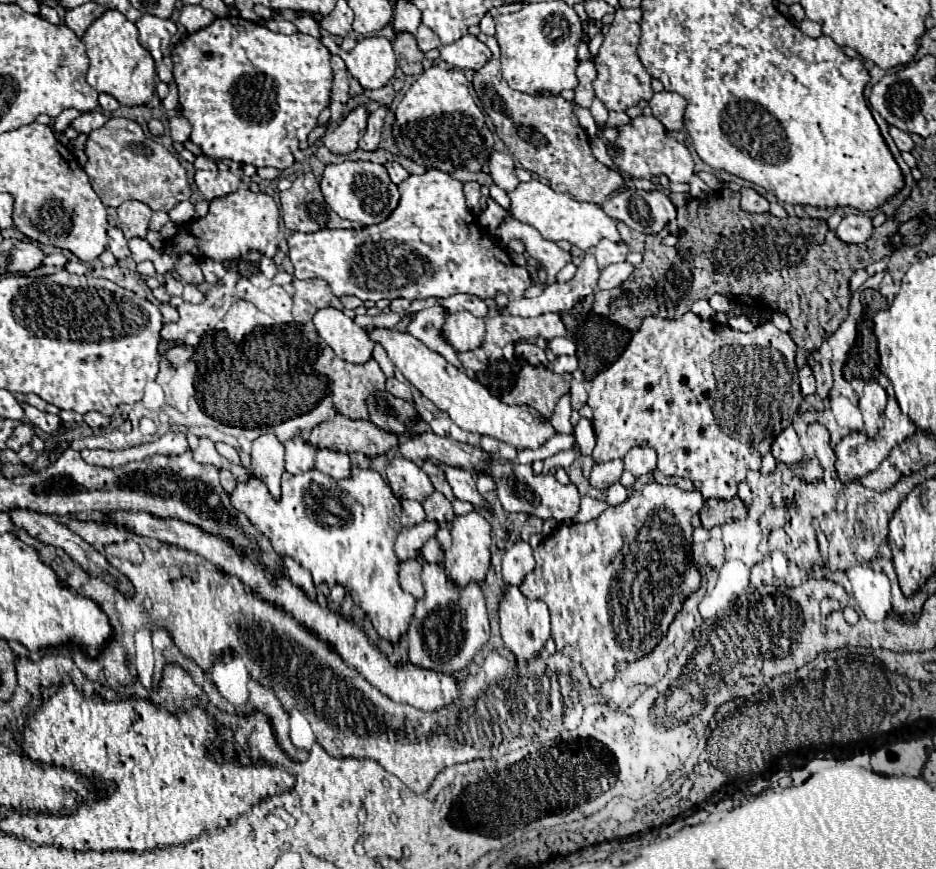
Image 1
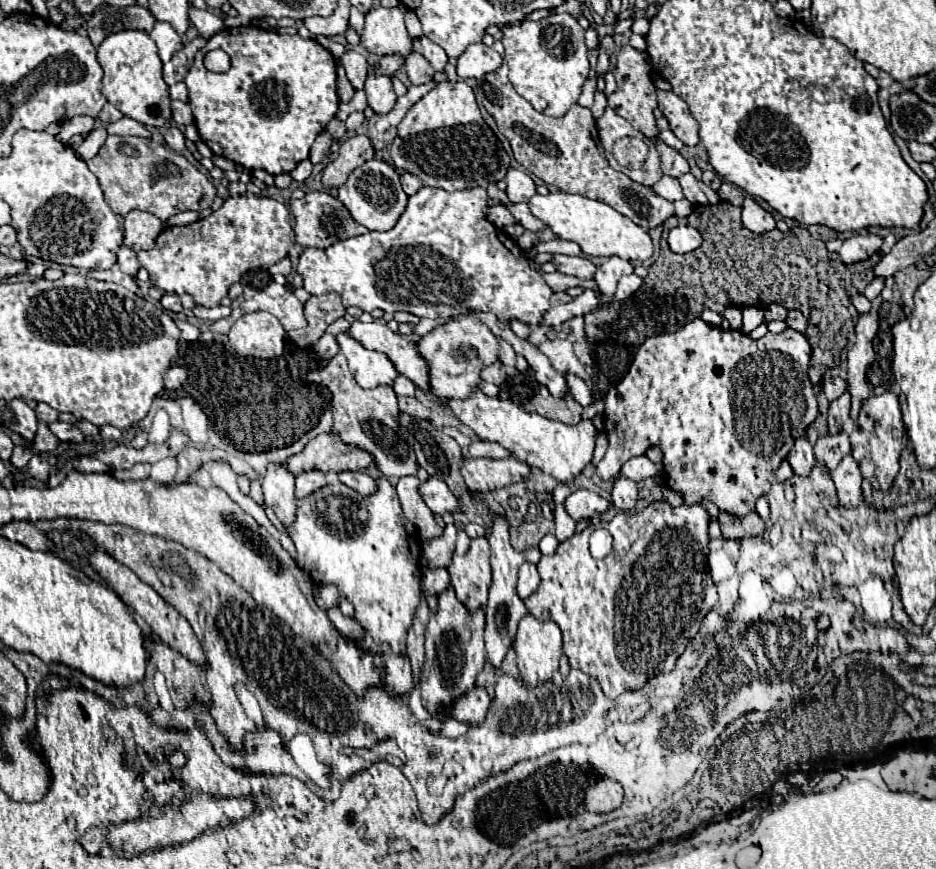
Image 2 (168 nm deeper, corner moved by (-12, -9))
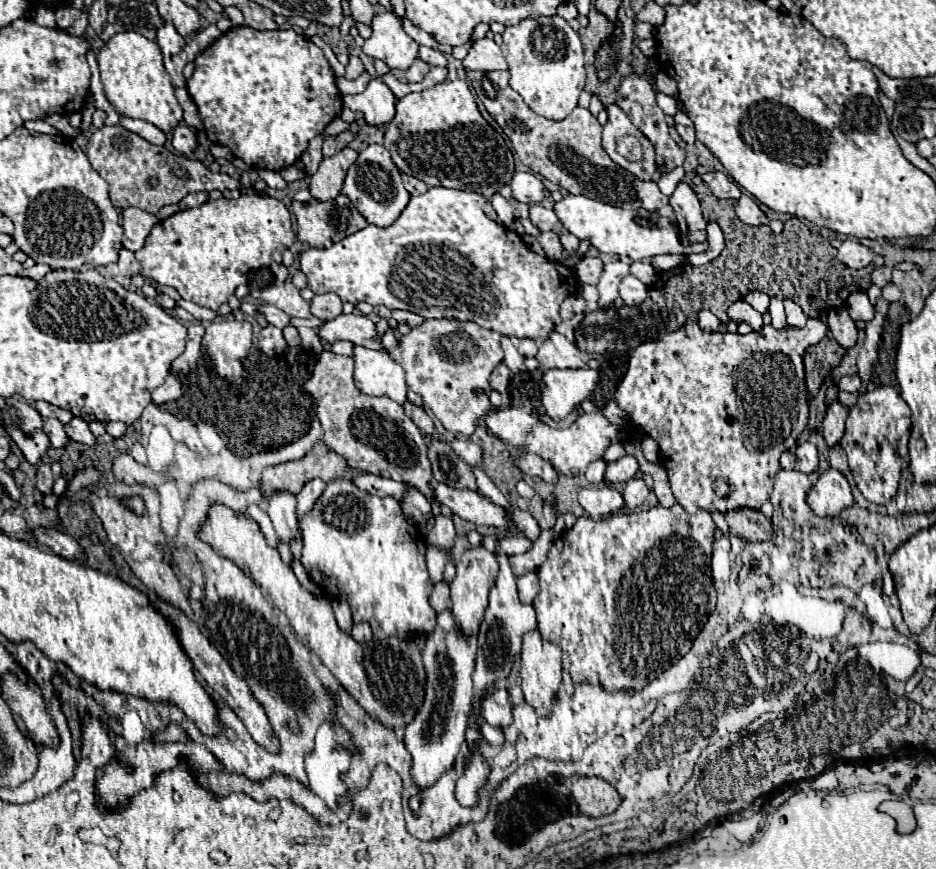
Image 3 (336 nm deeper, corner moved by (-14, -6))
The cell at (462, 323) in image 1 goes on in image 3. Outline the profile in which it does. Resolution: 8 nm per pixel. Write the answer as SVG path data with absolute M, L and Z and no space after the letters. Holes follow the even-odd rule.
M424 320L420 326L412 328L402 338L402 360L400 366L406 370L408 388L422 396L422 402L426 408L432 410L432 414L442 422L442 426L448 432L470 436L478 420L490 412L490 374L498 362L502 362L502 348L500 348L500 334L480 328L474 322L462 322L462 320Z

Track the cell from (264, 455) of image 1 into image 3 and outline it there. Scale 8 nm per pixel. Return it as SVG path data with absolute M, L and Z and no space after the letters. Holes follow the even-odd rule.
M274 492L268 496L268 516L282 542L300 536L296 518L296 496L292 492Z

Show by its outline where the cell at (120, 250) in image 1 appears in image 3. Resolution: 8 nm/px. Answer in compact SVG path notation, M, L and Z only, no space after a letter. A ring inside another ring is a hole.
M122 248L122 250L120 250L120 258L118 258L118 268L120 268L120 272L122 272L124 276L134 276L134 274L140 272L140 262L136 260L134 252Z

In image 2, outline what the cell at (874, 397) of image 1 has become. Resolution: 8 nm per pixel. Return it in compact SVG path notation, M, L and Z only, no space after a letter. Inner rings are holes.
M884 391L882 395L872 395L864 399L862 409L856 419L858 433L860 433L860 443L852 443L852 457L860 465L862 477L880 491L888 491L898 475L898 459L900 451L904 449L902 445L902 435L904 435L904 423L902 423L902 413L898 405L898 397L890 391Z

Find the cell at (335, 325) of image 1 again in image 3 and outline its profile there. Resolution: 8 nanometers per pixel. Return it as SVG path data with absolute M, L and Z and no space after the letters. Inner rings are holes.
M354 346L354 382L360 392L370 396L388 396L398 404L406 402L404 368L388 352Z

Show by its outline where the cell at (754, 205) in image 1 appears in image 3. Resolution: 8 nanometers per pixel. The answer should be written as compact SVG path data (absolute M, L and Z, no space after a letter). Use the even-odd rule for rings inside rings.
M742 194L742 198L738 200L736 204L736 214L738 218L748 224L748 226L762 226L762 224L770 224L768 216L758 208L758 204L748 196L748 194Z

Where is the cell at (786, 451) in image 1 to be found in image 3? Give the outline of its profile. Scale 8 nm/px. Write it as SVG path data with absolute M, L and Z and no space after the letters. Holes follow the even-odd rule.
M810 442L798 444L796 448L796 468L800 472L816 472L818 470L818 452Z

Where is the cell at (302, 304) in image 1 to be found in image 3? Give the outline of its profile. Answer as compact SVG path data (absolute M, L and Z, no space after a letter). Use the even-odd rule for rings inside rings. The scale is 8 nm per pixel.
M332 292L314 296L312 302L310 302L310 312L312 312L316 318L324 320L324 322L334 320L336 316L342 314L342 300L340 300L336 294L332 294Z

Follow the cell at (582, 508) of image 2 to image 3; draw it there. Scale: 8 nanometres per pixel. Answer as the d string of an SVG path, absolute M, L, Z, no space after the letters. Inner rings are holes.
M594 486L582 488L578 492L578 502L592 518L612 514L624 506L622 494L608 488L608 486L604 486L604 488L594 488Z

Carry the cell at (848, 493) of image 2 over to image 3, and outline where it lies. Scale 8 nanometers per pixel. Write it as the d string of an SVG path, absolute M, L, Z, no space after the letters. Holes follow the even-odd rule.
M834 468L826 470L820 474L818 482L812 486L810 494L808 494L808 502L828 502L828 512L822 506L814 506L812 510L820 516L836 516L840 514L844 508L854 504L852 498L852 490L850 484L846 480L846 476Z

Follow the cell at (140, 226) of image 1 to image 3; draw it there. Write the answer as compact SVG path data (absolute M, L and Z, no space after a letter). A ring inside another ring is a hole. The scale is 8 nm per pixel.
M126 208L122 212L122 228L124 228L124 248L136 252L144 246L150 230L158 224L154 214L148 214L140 208Z

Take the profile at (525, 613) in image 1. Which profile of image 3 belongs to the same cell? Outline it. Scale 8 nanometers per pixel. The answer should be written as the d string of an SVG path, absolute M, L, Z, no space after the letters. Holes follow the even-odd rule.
M538 630L524 634L524 638L522 638L522 668L520 668L522 690L524 690L524 696L526 696L526 702L530 706L534 706L540 716L550 714L552 700L554 700L558 684L562 680L560 658L562 658L562 648L558 644L544 642L544 638L540 636Z

